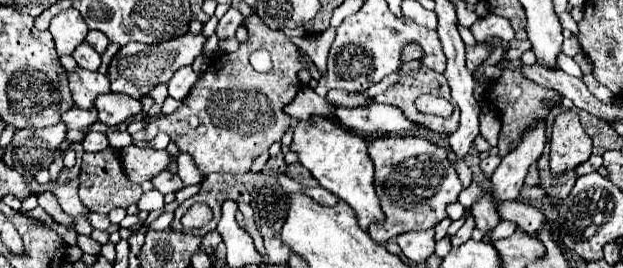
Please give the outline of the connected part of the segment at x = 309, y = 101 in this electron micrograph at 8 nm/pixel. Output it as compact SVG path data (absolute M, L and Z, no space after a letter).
M300 88L298 94L294 96L294 100L284 106L284 110L288 116L292 116L296 120L306 120L312 114L320 114L326 118L334 116L334 106L326 98L320 98L310 88Z

